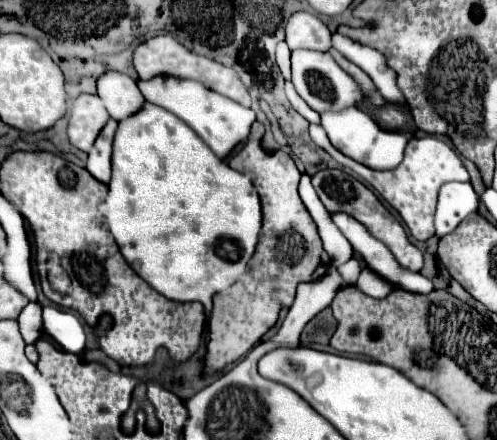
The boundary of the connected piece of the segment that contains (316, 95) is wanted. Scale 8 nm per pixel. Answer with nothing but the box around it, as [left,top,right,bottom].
[291,49,363,113]

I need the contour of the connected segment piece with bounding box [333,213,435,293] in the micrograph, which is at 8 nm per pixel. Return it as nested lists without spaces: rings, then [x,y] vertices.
[[[333,213],[333,221],[341,229],[341,233],[347,237],[347,241],[353,245],[353,249],[365,259],[371,271],[375,271],[377,275],[381,275],[395,287],[403,287],[411,293],[431,293],[435,289],[433,283],[421,273],[411,273],[411,271],[401,269],[401,265],[395,263],[395,257],[385,247],[385,243],[375,239],[367,231],[367,227],[355,221],[351,215]]]

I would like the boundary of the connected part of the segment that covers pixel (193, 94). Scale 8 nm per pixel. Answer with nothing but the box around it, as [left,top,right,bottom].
[137,77,255,159]

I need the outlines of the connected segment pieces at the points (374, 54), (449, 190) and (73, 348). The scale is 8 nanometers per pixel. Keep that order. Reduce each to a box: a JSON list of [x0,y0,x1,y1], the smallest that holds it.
[[332,32,405,103],[435,183,481,237],[43,305,85,353]]

